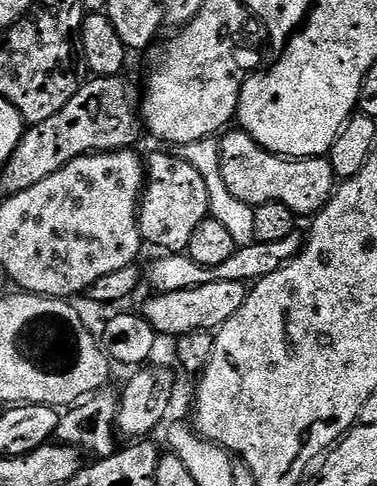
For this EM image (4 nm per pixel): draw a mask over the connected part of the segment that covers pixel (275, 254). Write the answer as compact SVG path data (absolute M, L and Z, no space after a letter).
M297 231L275 243L251 241L248 245L236 248L234 255L230 255L226 263L218 263L218 267L202 267L202 263L194 263L194 259L190 259L187 252L164 253L157 261L150 262L148 269L146 265L146 285L152 288L153 294L157 294L186 291L190 287L202 287L206 283L218 283L219 281L255 283L266 279L266 275L274 275L274 271L286 267L286 263L293 261L304 250L305 240L305 234Z

